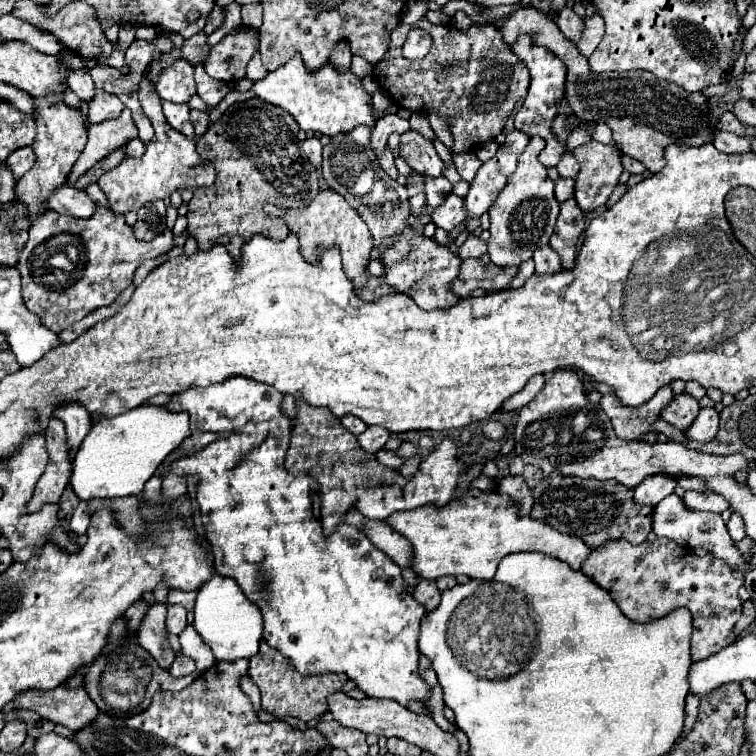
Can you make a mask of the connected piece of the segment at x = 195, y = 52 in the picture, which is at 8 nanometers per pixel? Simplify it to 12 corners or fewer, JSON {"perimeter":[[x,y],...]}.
{"perimeter":[[194,34],[182,46],[182,58],[204,64],[210,52],[208,36]]}

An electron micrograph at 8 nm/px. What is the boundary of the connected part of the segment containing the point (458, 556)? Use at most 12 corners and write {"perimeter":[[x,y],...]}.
{"perimeter":[[476,488],[396,512],[414,572],[492,580],[512,552],[580,570],[592,552]]}

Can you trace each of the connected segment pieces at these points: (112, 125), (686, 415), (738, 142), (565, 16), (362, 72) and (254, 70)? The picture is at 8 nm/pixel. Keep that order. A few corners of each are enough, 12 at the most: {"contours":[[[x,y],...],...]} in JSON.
{"contours":[[[132,116],[92,124],[88,144],[70,172],[84,170],[136,136]],[[680,394],[664,408],[662,418],[678,430],[688,430],[700,404]],[[716,132],[712,144],[720,152],[750,152],[752,138]],[[562,8],[558,28],[572,44],[584,32],[584,18]],[[362,56],[352,58],[352,72],[360,78],[372,74],[372,64]],[[259,51],[248,64],[248,78],[260,80],[268,70],[260,60]]]}

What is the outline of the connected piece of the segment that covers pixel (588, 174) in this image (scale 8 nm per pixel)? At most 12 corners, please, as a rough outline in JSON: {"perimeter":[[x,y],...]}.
{"perimeter":[[588,142],[574,152],[576,202],[598,210],[618,184],[618,146]]}

